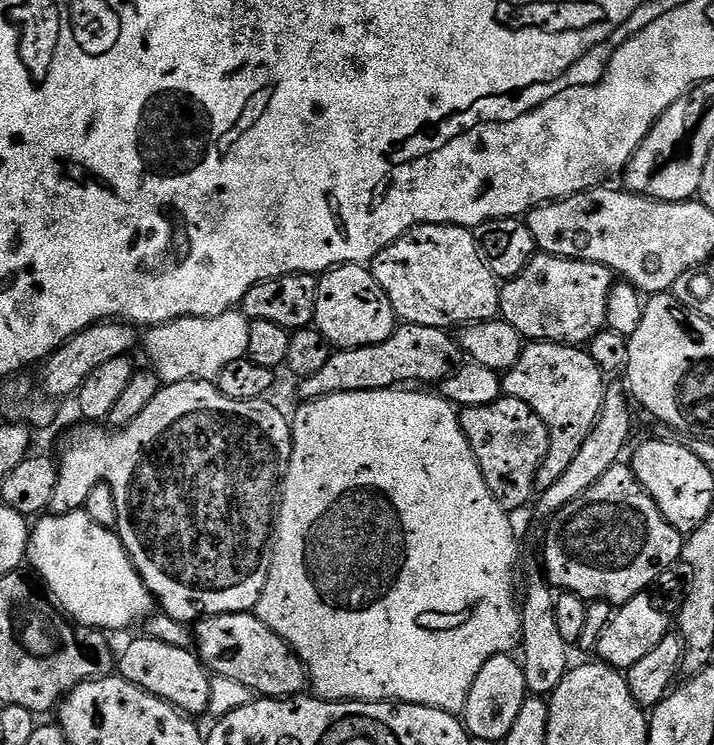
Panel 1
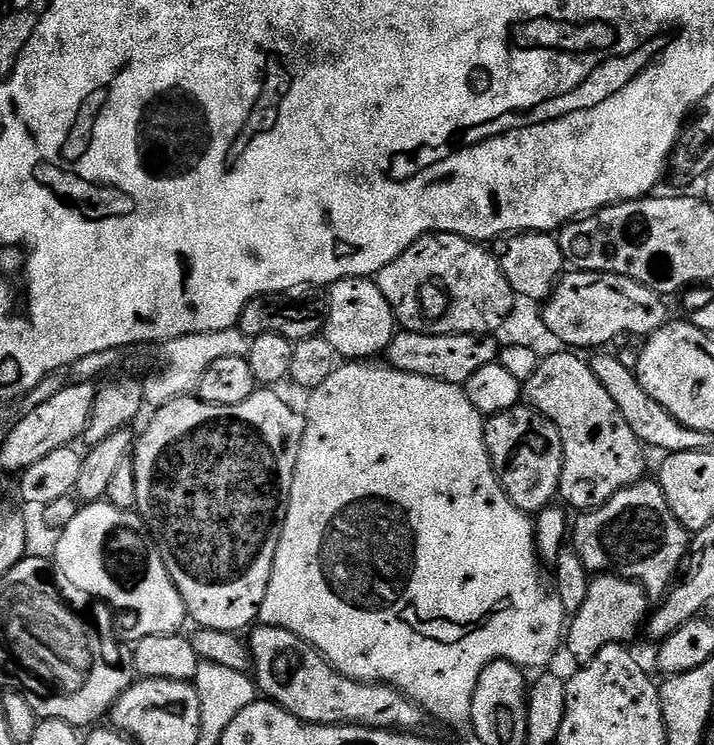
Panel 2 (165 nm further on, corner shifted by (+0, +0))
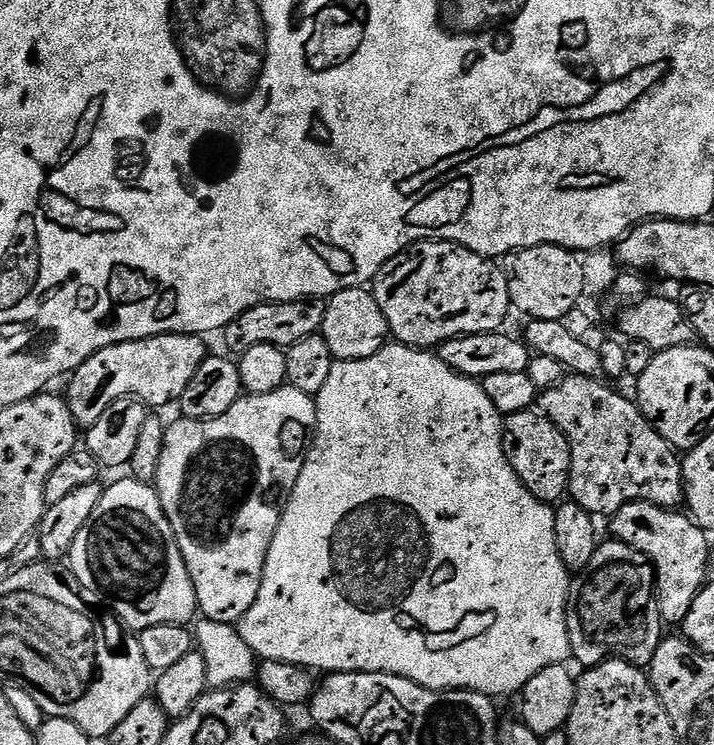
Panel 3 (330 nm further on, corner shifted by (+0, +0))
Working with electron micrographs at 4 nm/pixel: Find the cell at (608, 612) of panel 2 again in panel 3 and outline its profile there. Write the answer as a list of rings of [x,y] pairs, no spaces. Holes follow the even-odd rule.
[[[608,538],[605,544],[604,541],[597,543],[594,558],[590,558],[590,566],[586,566],[584,572],[575,573],[568,589],[568,633],[570,634],[570,646],[572,647],[571,659],[573,661],[576,659],[581,664],[579,667],[584,670],[593,668],[595,664],[601,664],[604,660],[611,660],[613,658],[626,660],[629,664],[637,666],[648,666],[651,665],[654,658],[654,650],[658,650],[660,641],[665,635],[664,631],[666,632],[666,628],[660,619],[660,607],[656,601],[656,569],[652,567],[652,564],[644,556],[643,552],[634,550],[628,544],[623,544],[621,540]]]

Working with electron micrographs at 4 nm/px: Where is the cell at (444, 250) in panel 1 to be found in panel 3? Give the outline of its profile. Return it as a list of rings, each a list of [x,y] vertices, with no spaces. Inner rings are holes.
[[[420,240],[417,244],[411,244],[405,252],[400,252],[393,260],[386,262],[386,266],[382,266],[382,270],[376,275],[376,279],[370,285],[370,291],[386,318],[389,333],[399,343],[406,344],[409,348],[422,348],[425,350],[435,349],[450,338],[469,336],[470,334],[482,334],[483,332],[495,332],[503,329],[505,327],[504,319],[507,318],[508,312],[510,313],[510,305],[512,303],[512,299],[508,293],[508,279],[503,267],[495,259],[480,256],[476,252],[470,251],[469,248],[464,248],[461,244],[454,244],[450,240]]]

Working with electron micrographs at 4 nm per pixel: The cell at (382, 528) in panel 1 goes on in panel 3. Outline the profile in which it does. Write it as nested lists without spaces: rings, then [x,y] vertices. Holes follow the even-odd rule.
[[[388,342],[388,343],[385,343],[385,345],[384,345],[384,348],[383,348],[383,349],[382,349],[382,350],[378,350],[378,354],[377,354],[377,355],[376,355],[376,356],[371,356],[371,357],[370,357],[370,358],[362,358],[362,359],[361,359],[361,360],[336,360],[336,361],[335,361],[335,363],[333,363],[333,366],[332,366],[332,369],[331,369],[331,370],[330,370],[330,379],[329,379],[329,380],[327,380],[327,382],[326,382],[326,386],[322,386],[322,390],[321,390],[321,391],[320,391],[320,392],[319,392],[319,393],[318,393],[318,395],[317,395],[317,396],[315,396],[315,397],[314,397],[314,399],[315,399],[315,401],[316,401],[316,431],[315,431],[315,433],[314,433],[314,435],[313,435],[313,437],[312,437],[312,443],[311,443],[311,445],[310,445],[310,447],[309,447],[309,450],[308,450],[308,455],[307,455],[307,456],[305,456],[305,457],[304,457],[304,465],[303,465],[303,466],[302,466],[302,474],[298,474],[298,482],[297,482],[297,483],[296,483],[296,484],[295,484],[295,485],[294,485],[294,487],[292,487],[292,494],[291,494],[291,496],[289,496],[289,497],[287,497],[287,500],[286,500],[286,503],[285,503],[285,505],[284,505],[284,507],[283,507],[283,509],[282,509],[282,511],[281,511],[281,513],[280,513],[280,525],[279,525],[279,526],[278,526],[278,530],[277,530],[277,531],[276,531],[276,533],[275,533],[275,534],[274,534],[274,538],[273,538],[273,539],[272,539],[272,541],[271,541],[271,542],[270,542],[270,550],[269,550],[269,551],[268,551],[268,553],[267,553],[267,554],[266,554],[266,566],[265,566],[265,567],[264,567],[264,569],[263,569],[263,570],[262,570],[262,586],[258,586],[258,598],[254,598],[254,606],[250,606],[250,610],[246,610],[246,614],[245,614],[245,615],[244,615],[244,617],[243,617],[243,618],[242,618],[242,619],[241,619],[241,620],[240,620],[240,623],[239,623],[239,625],[238,625],[238,629],[239,629],[239,632],[240,632],[240,634],[241,634],[241,636],[242,636],[242,640],[243,640],[243,642],[246,642],[246,645],[247,645],[247,646],[248,646],[248,647],[249,647],[249,648],[250,648],[250,650],[252,650],[252,651],[253,651],[253,652],[255,652],[255,654],[256,654],[256,656],[257,656],[257,657],[259,657],[259,659],[260,659],[260,660],[273,660],[273,661],[274,661],[274,662],[286,662],[286,663],[287,663],[287,664],[297,664],[297,665],[298,665],[298,666],[302,666],[302,667],[303,667],[303,668],[306,668],[306,669],[309,669],[309,670],[315,670],[315,671],[316,671],[316,672],[317,672],[317,673],[320,673],[320,674],[327,674],[327,673],[330,673],[330,672],[385,672],[385,673],[386,673],[386,674],[394,674],[394,675],[395,675],[395,676],[401,676],[401,677],[402,677],[402,678],[406,678],[406,679],[407,679],[407,680],[409,680],[409,681],[410,681],[410,682],[414,682],[414,683],[415,683],[415,684],[420,684],[420,685],[421,685],[421,686],[423,686],[423,688],[429,688],[429,689],[430,689],[430,690],[438,690],[438,691],[439,691],[439,692],[455,692],[455,691],[457,691],[457,690],[459,690],[459,691],[462,691],[462,692],[481,692],[481,693],[482,693],[482,694],[486,694],[486,695],[487,695],[487,696],[491,696],[491,697],[493,697],[493,698],[501,698],[501,697],[500,697],[500,696],[508,696],[508,695],[510,695],[510,694],[511,694],[511,692],[512,692],[512,695],[513,695],[513,694],[519,694],[519,693],[520,693],[520,692],[521,692],[521,690],[522,690],[522,689],[523,689],[523,688],[524,688],[524,687],[525,687],[525,686],[526,686],[526,682],[530,682],[530,678],[534,678],[534,674],[538,674],[538,670],[546,670],[546,666],[554,666],[554,665],[555,665],[555,664],[564,664],[564,663],[565,663],[565,661],[567,661],[567,660],[568,660],[568,659],[569,659],[569,656],[570,656],[570,653],[571,653],[571,651],[572,651],[572,647],[571,647],[571,646],[570,646],[570,634],[569,634],[569,633],[568,633],[568,589],[569,589],[569,587],[570,587],[570,573],[569,573],[569,570],[568,570],[568,568],[567,568],[567,567],[566,567],[566,566],[565,566],[565,565],[564,565],[564,563],[563,563],[563,562],[562,562],[562,558],[561,558],[561,557],[560,557],[560,555],[559,555],[559,554],[558,554],[558,542],[557,542],[557,541],[556,541],[556,539],[555,539],[555,538],[554,538],[554,518],[555,518],[555,517],[556,517],[556,514],[555,514],[555,511],[554,511],[554,508],[553,508],[553,505],[550,505],[550,504],[543,504],[543,502],[541,502],[541,500],[539,500],[539,499],[538,499],[538,498],[534,498],[534,494],[530,494],[530,490],[526,490],[526,486],[522,486],[522,482],[521,482],[521,481],[520,481],[520,479],[519,479],[519,478],[518,478],[518,474],[514,474],[514,466],[510,466],[510,462],[509,462],[509,461],[508,461],[508,459],[507,459],[507,458],[506,458],[506,450],[505,450],[505,449],[504,449],[504,417],[503,417],[503,416],[501,416],[501,414],[500,414],[500,412],[499,412],[499,411],[498,411],[498,409],[497,409],[497,408],[496,408],[496,407],[495,407],[495,406],[494,406],[494,402],[490,402],[490,397],[489,397],[489,396],[487,396],[487,394],[486,394],[486,390],[485,390],[485,389],[484,389],[484,385],[483,385],[483,383],[481,383],[481,381],[480,381],[480,380],[479,380],[479,379],[476,379],[476,378],[473,378],[473,377],[470,377],[470,376],[463,376],[463,375],[462,375],[462,374],[458,374],[458,373],[457,373],[457,372],[455,372],[455,371],[454,371],[454,370],[450,370],[450,366],[446,366],[446,362],[442,362],[442,361],[441,361],[441,360],[440,360],[440,358],[439,358],[439,355],[437,355],[437,353],[436,353],[436,352],[435,352],[435,351],[432,351],[432,350],[425,350],[425,349],[422,349],[422,348],[409,348],[409,347],[408,347],[408,345],[406,345],[406,344],[402,344],[402,343],[399,343],[399,342]]]

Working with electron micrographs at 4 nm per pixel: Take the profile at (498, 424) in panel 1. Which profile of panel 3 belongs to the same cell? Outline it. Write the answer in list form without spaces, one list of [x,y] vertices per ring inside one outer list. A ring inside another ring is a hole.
[[[529,410],[505,416],[504,449],[510,466],[514,466],[514,474],[518,474],[522,486],[526,486],[534,498],[550,505],[565,499],[570,478],[570,446],[562,430],[558,430],[543,412]]]

